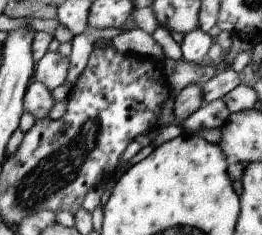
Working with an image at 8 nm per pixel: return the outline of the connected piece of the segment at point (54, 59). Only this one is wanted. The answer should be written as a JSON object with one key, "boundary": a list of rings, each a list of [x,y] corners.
{"boundary":[[[46,51],[34,64],[32,80],[40,82],[48,91],[55,90],[65,81],[67,65],[67,57],[62,57],[57,51]]]}

